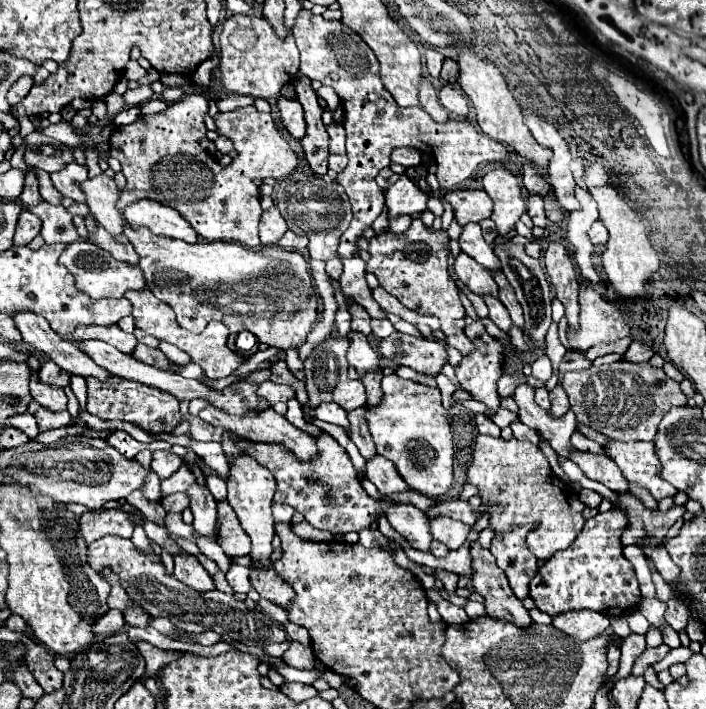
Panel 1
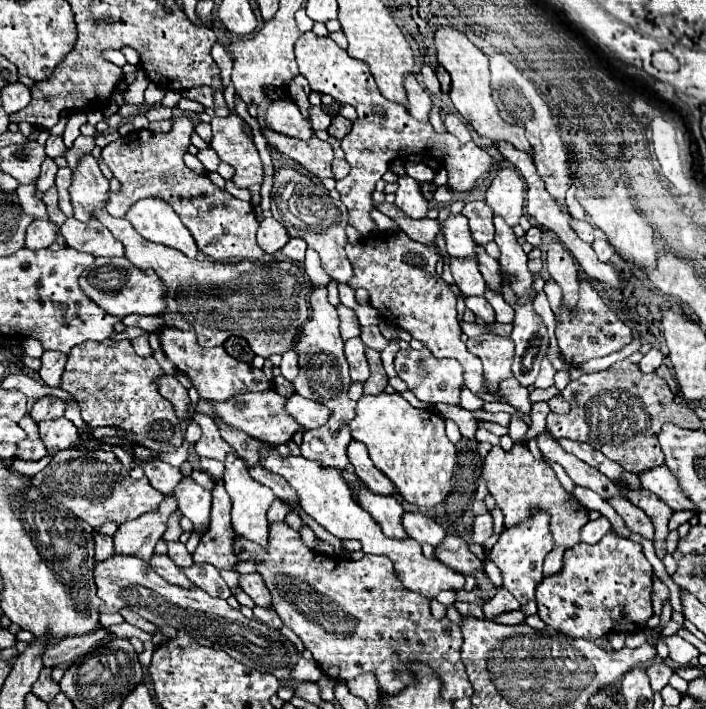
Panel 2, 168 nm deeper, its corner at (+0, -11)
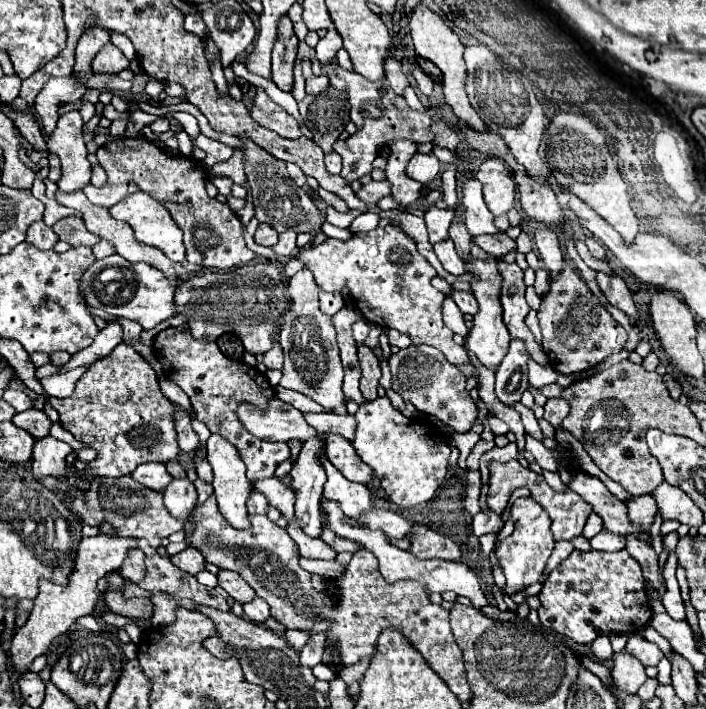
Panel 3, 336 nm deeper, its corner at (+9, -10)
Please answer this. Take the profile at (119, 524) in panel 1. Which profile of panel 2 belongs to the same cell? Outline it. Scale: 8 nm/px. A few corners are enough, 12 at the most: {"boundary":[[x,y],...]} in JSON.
{"boundary":[[96,533],[96,561],[114,555],[112,537]]}

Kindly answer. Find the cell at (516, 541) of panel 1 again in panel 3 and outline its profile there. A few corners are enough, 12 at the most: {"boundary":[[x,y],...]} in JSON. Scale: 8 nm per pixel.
{"boundary":[[533,502],[511,504],[515,532],[497,544],[507,594],[537,582],[555,540]]}

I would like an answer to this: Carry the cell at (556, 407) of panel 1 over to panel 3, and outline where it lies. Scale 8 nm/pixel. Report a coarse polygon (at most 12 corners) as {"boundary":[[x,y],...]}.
{"boundary":[[549,398],[545,420],[557,430],[569,414],[565,398]]}

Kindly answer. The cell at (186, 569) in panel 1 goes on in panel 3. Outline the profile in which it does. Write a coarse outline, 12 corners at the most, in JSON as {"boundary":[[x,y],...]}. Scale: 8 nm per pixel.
{"boundary":[[129,550],[119,572],[131,582],[145,578],[145,554]]}

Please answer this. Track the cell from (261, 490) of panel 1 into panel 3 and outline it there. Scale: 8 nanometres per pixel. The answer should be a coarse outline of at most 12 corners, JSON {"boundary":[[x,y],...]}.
{"boundary":[[211,434],[207,460],[221,514],[249,528],[251,482],[239,452]]}

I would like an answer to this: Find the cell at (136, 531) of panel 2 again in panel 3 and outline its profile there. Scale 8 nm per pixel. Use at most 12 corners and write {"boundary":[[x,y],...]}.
{"boundary":[[83,538],[65,586],[39,582],[11,642],[25,674],[51,642],[93,614],[97,580],[119,570],[135,538]]}

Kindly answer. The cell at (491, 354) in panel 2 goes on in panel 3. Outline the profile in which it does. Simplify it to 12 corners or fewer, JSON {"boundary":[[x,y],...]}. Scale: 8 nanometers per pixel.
{"boundary":[[465,258],[479,314],[465,340],[497,370],[509,350],[497,260]]}

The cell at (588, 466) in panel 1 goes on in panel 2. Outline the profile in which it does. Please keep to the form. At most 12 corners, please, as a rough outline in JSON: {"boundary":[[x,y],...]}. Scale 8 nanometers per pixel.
{"boundary":[[626,495],[608,499],[630,531],[654,537],[648,515]]}

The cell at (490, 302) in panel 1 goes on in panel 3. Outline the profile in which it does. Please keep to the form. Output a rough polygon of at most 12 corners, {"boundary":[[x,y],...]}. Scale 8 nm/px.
{"boundary":[[453,292],[451,298],[463,314],[477,314],[471,292]]}

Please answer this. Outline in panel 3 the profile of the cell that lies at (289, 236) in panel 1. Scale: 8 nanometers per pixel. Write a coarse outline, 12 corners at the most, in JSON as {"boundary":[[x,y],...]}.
{"boundary":[[295,230],[279,234],[273,250],[279,256],[293,254]]}

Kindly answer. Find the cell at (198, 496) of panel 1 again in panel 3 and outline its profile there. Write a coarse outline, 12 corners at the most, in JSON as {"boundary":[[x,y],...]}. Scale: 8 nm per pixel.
{"boundary":[[175,478],[165,488],[165,508],[187,520],[197,504],[197,490],[187,478]]}

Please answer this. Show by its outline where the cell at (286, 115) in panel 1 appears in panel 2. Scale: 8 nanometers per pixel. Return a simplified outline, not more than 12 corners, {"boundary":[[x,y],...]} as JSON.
{"boundary":[[274,101],[266,113],[272,131],[310,139],[310,123],[294,101]]}

